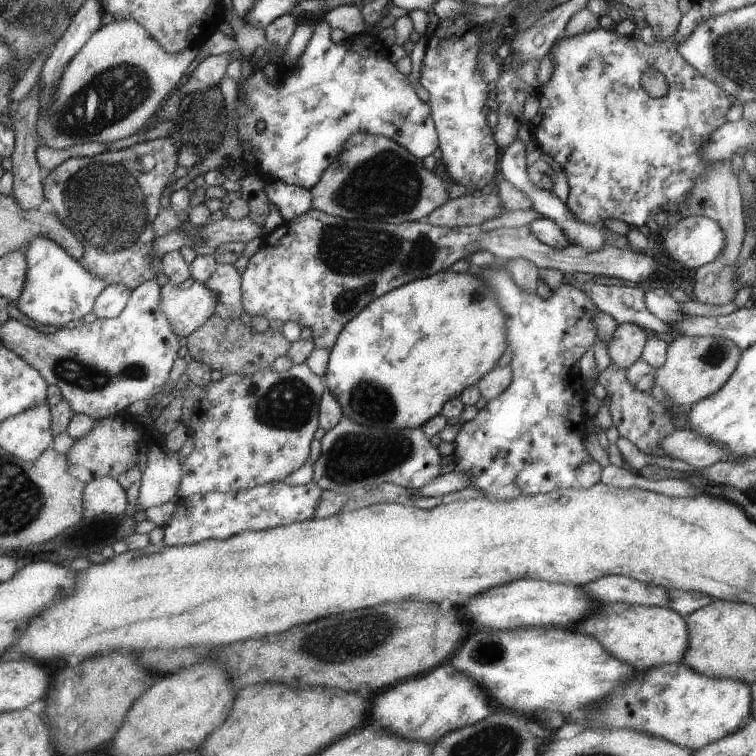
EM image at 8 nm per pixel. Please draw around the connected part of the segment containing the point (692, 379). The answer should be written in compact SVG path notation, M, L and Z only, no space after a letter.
M678 335L669 339L666 362L657 369L655 384L664 388L668 400L676 406L686 406L702 401L718 393L737 369L743 349L726 337L703 337L700 335Z

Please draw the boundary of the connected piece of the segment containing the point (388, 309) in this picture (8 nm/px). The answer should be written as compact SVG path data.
M452 269L438 271L424 278L406 283L398 288L392 289L378 298L375 298L363 312L356 316L350 324L342 330L337 344L330 350L325 377L327 388L330 389L338 399L343 414L349 416L353 421L367 427L378 427L381 429L415 429L422 427L428 418L436 416L442 406L451 398L462 394L466 388L476 385L477 382L492 370L498 362L498 358L508 348L507 316L497 301L495 290L480 276L471 273L456 273Z

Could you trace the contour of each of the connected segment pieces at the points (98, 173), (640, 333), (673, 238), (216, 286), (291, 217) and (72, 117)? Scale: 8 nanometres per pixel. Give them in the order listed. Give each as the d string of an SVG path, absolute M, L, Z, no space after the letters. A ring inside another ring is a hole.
M169 135L138 143L118 152L104 151L92 157L71 157L47 173L44 183L47 200L53 204L64 226L83 242L85 253L79 262L92 274L102 277L109 284L122 282L132 290L143 282L156 278L149 256L155 242L154 220L160 213L162 192L172 182L173 172L178 167L180 144L182 143ZM144 154L150 154L156 161L154 168L148 172L136 169L135 160Z
M619 323L619 328L607 341L611 363L625 369L634 364L641 358L644 345L650 335L639 324Z
M692 215L669 226L663 243L671 261L699 269L719 257L725 242L719 223L710 217Z
M220 263L203 284L216 294L215 313L223 319L239 319L243 309L242 275L234 265Z
M269 179L263 187L270 203L273 203L285 221L294 221L301 214L312 209L314 195L311 189L289 185L288 183Z
M116 19L102 26L72 58L55 101L42 112L42 143L63 149L86 142L116 142L136 133L181 86L201 57L199 49L169 53L144 25L132 19Z

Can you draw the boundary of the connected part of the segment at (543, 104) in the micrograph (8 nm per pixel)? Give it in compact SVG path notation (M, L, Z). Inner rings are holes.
M613 28L610 29L593 29L590 32L569 36L556 41L548 53L552 55L553 71L550 79L546 84L538 88L536 95L539 100L537 114L527 124L536 145L540 148L544 157L552 158L560 164L562 170L566 173L569 184L569 194L566 200L567 205L575 216L582 222L589 225L601 225L604 220L622 220L630 228L643 229L648 218L654 218L665 208L668 213L679 210L679 206L686 201L686 194L691 193L691 188L695 186L696 177L699 177L704 171L711 167L710 161L705 161L700 154L700 145L703 140L713 131L719 128L726 121L726 113L733 104L732 98L717 83L710 79L704 78L695 66L692 66L677 49L677 44L670 38L662 44L654 43L653 45L640 42L633 35L618 36ZM648 66L655 66L655 70L662 73L668 81L668 93L663 97L652 98L642 87L642 74Z

